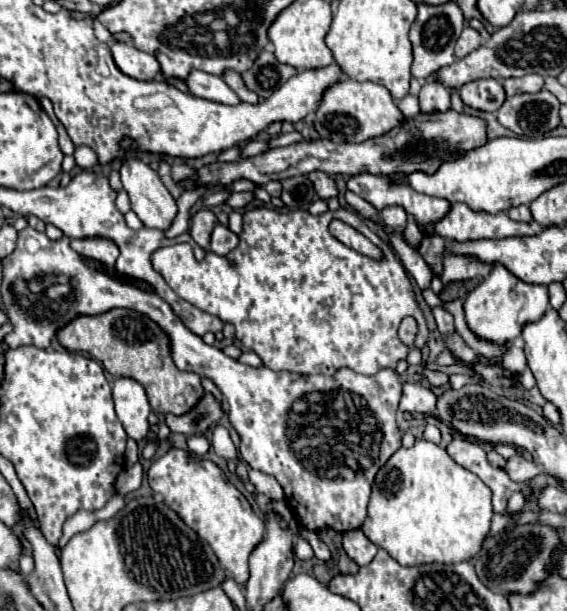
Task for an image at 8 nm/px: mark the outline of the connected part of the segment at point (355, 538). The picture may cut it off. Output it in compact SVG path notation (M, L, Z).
M358 528L358 530L350 530L344 534L344 550L346 554L358 564L358 566L366 566L372 562L372 558L376 556L378 548L376 544L372 544L364 532Z

